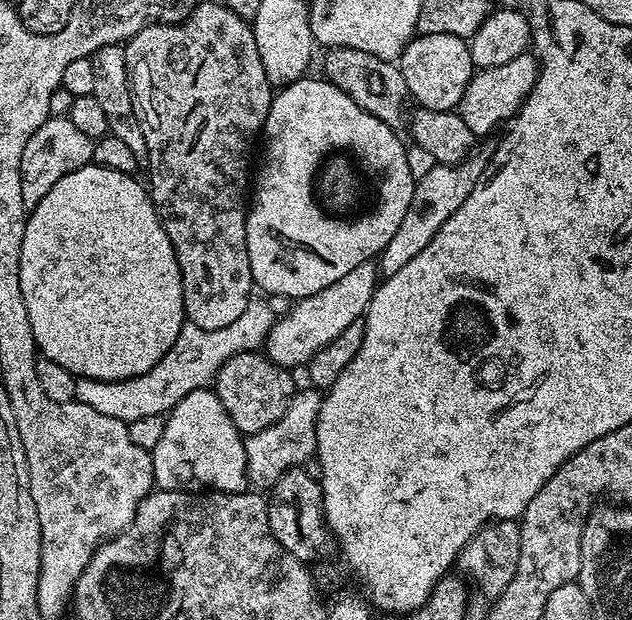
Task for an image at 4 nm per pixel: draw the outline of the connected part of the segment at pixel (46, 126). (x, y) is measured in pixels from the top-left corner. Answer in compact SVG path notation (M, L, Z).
M48 117L44 123L29 137L25 145L25 153L21 153L21 177L23 178L23 189L25 205L28 209L35 207L61 177L73 173L77 169L88 166L95 157L95 140L85 137L73 126L69 118Z

